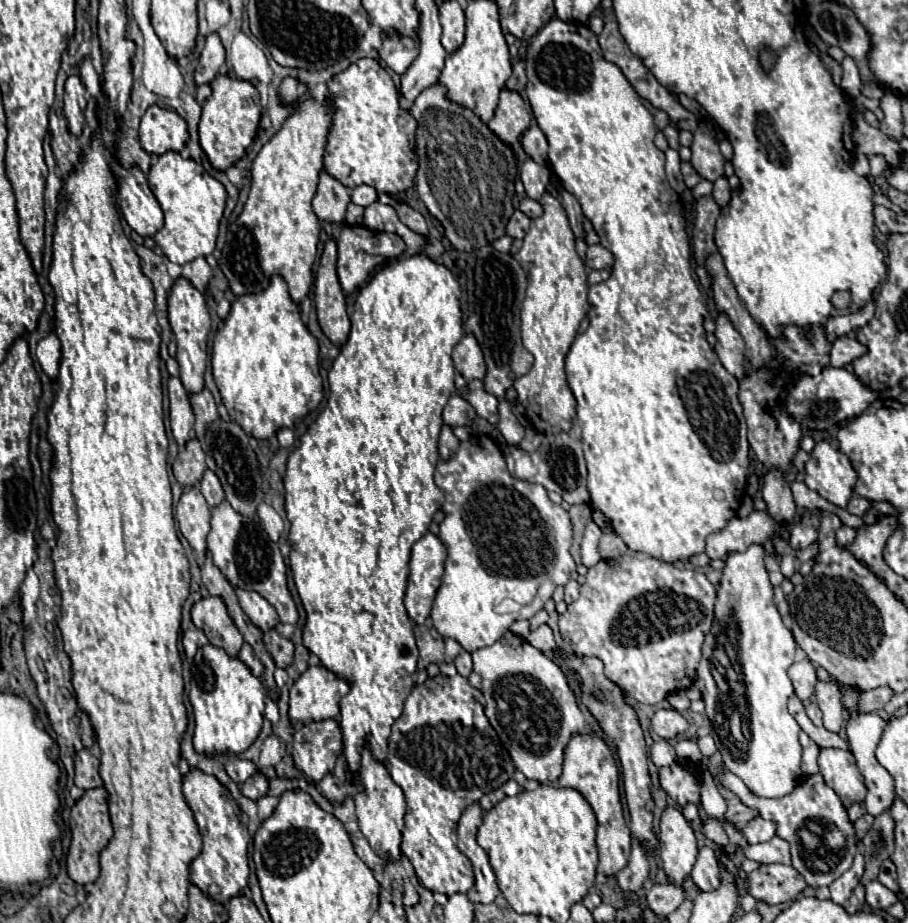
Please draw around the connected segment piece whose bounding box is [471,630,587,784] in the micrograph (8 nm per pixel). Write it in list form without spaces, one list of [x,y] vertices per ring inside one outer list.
[[[509,630],[501,640],[471,652],[471,656],[473,670],[483,678],[481,692],[487,702],[485,716],[511,754],[515,768],[529,780],[541,784],[555,782],[561,776],[563,750],[571,734],[585,732],[587,728],[575,692],[567,684],[567,676],[551,656]]]

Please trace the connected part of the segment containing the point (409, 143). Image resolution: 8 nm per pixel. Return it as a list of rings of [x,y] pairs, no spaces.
[[[359,58],[327,82],[327,100],[331,104],[331,128],[323,154],[326,171],[347,188],[363,182],[393,196],[409,190],[417,172],[413,152],[417,122],[399,106],[399,94],[387,70],[373,58]]]

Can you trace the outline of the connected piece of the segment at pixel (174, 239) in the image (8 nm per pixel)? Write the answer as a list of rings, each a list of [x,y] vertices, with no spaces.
[[[173,150],[157,158],[147,174],[147,182],[165,214],[165,226],[155,234],[155,242],[163,254],[175,264],[187,264],[199,256],[211,254],[215,250],[217,228],[227,200],[223,184],[209,176],[201,164],[191,158],[185,160]]]

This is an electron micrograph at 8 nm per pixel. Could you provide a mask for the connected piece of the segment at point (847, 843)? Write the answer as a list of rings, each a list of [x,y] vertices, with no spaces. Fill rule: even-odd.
[[[725,766],[721,776],[715,776],[715,782],[733,790],[747,806],[757,808],[761,818],[773,820],[777,824],[777,836],[791,844],[791,860],[793,868],[805,878],[805,882],[813,888],[829,886],[843,872],[851,868],[851,862],[857,854],[855,826],[847,816],[847,808],[841,804],[841,798],[821,780],[821,774],[803,776],[797,782],[797,788],[789,792],[789,796],[781,798],[759,798],[749,792],[739,776],[733,776]]]

